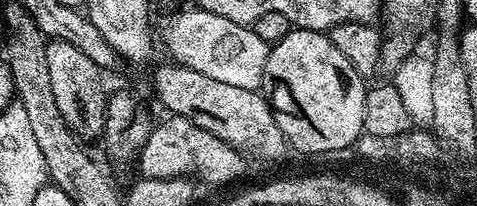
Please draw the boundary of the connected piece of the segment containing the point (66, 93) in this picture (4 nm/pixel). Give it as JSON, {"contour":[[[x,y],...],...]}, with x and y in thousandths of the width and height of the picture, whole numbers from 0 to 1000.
{"contour":[[[105,194],[94,223],[99,248],[99,330],[107,359],[107,442],[115,456],[115,500],[124,519],[124,558],[140,597],[140,617],[172,689],[189,694],[214,660],[220,636],[220,495],[224,427],[212,398],[214,335],[191,286],[138,199]]]}

